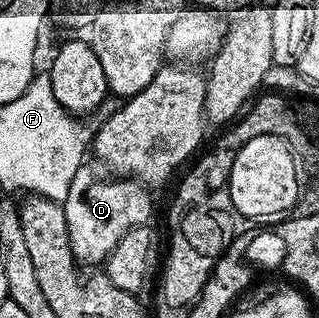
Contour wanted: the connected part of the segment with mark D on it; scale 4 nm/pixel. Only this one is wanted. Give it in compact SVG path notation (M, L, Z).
M83 164L76 176L72 176L72 188L68 188L68 196L61 203L68 224L68 240L72 244L75 259L82 264L105 263L122 237L135 227L145 227L154 214L154 206L150 203L151 191L141 182L105 177L97 178L89 170L89 165Z

